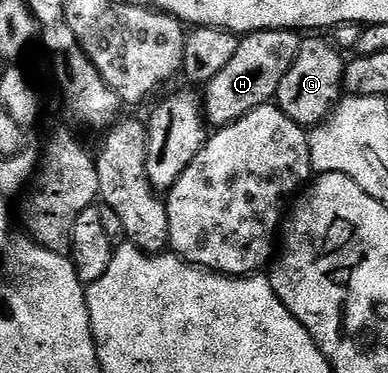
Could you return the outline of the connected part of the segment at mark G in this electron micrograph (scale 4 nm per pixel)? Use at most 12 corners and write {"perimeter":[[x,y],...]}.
{"perimeter":[[305,36],[275,104],[324,124],[342,100],[345,54]]}

